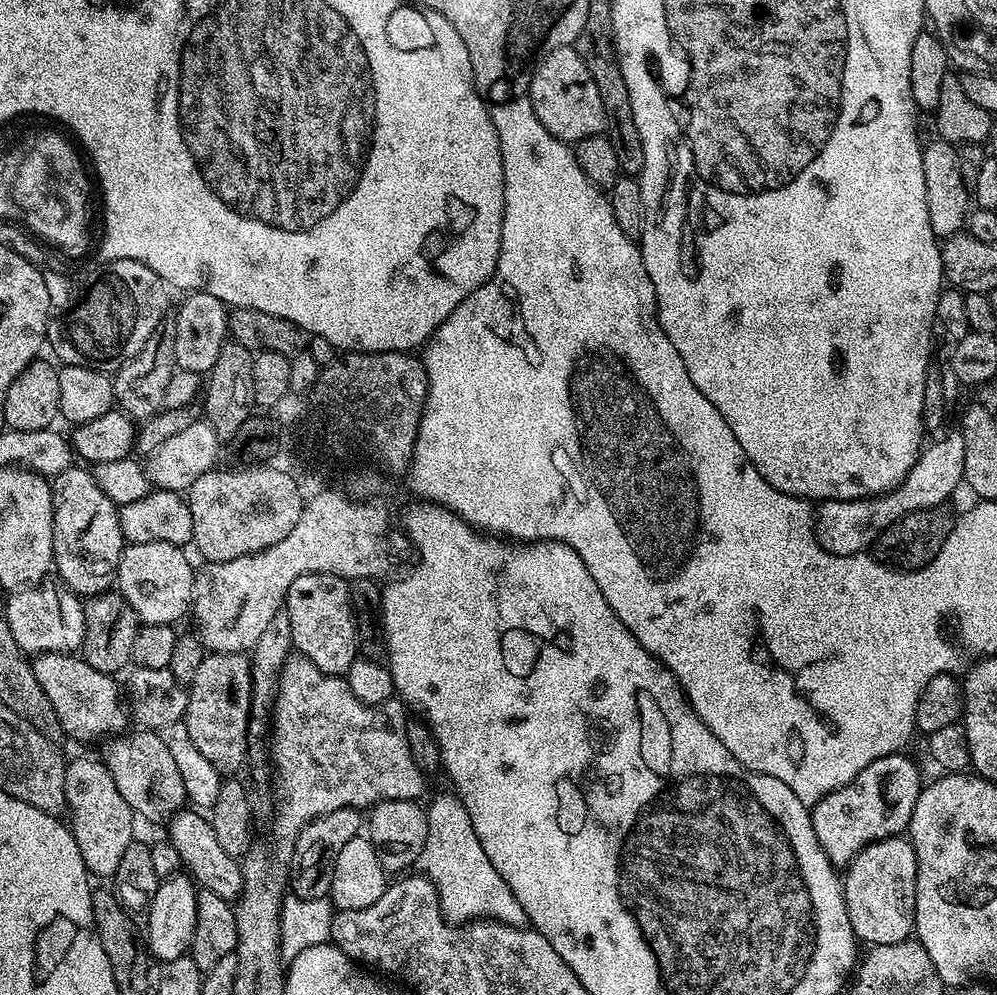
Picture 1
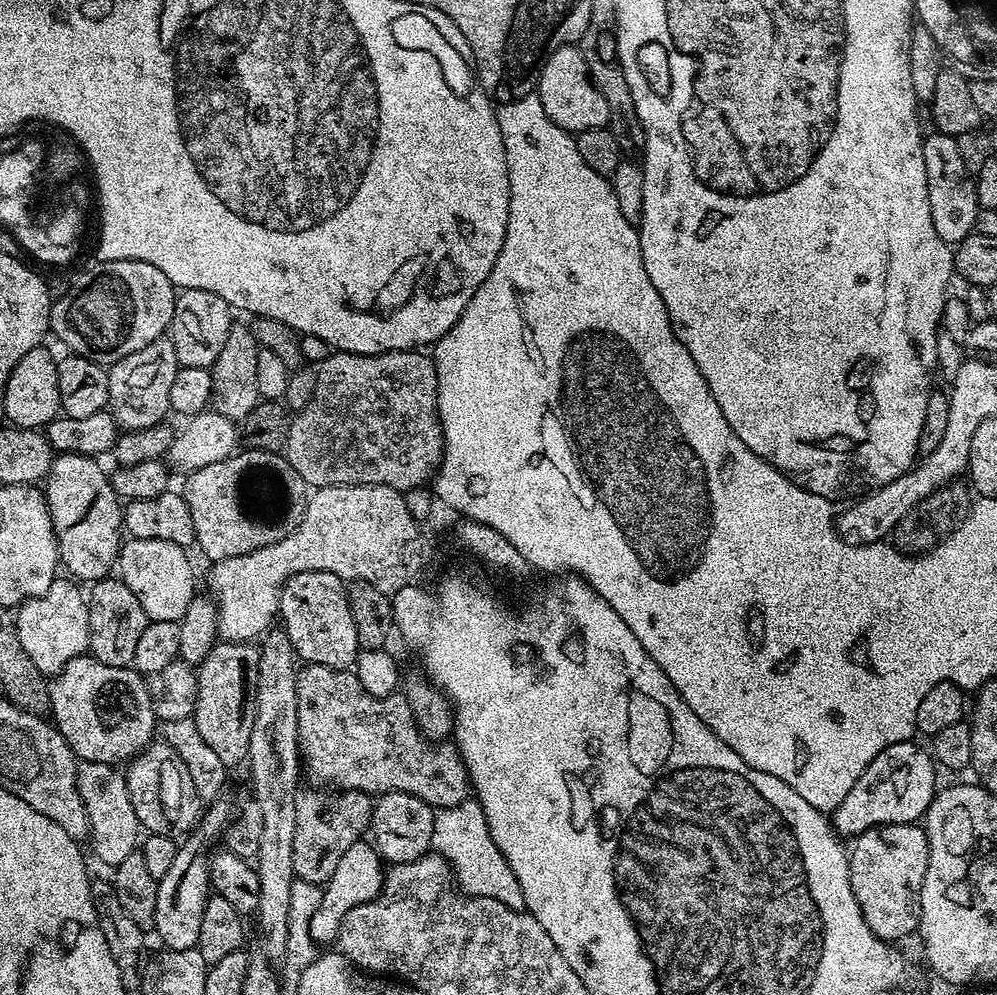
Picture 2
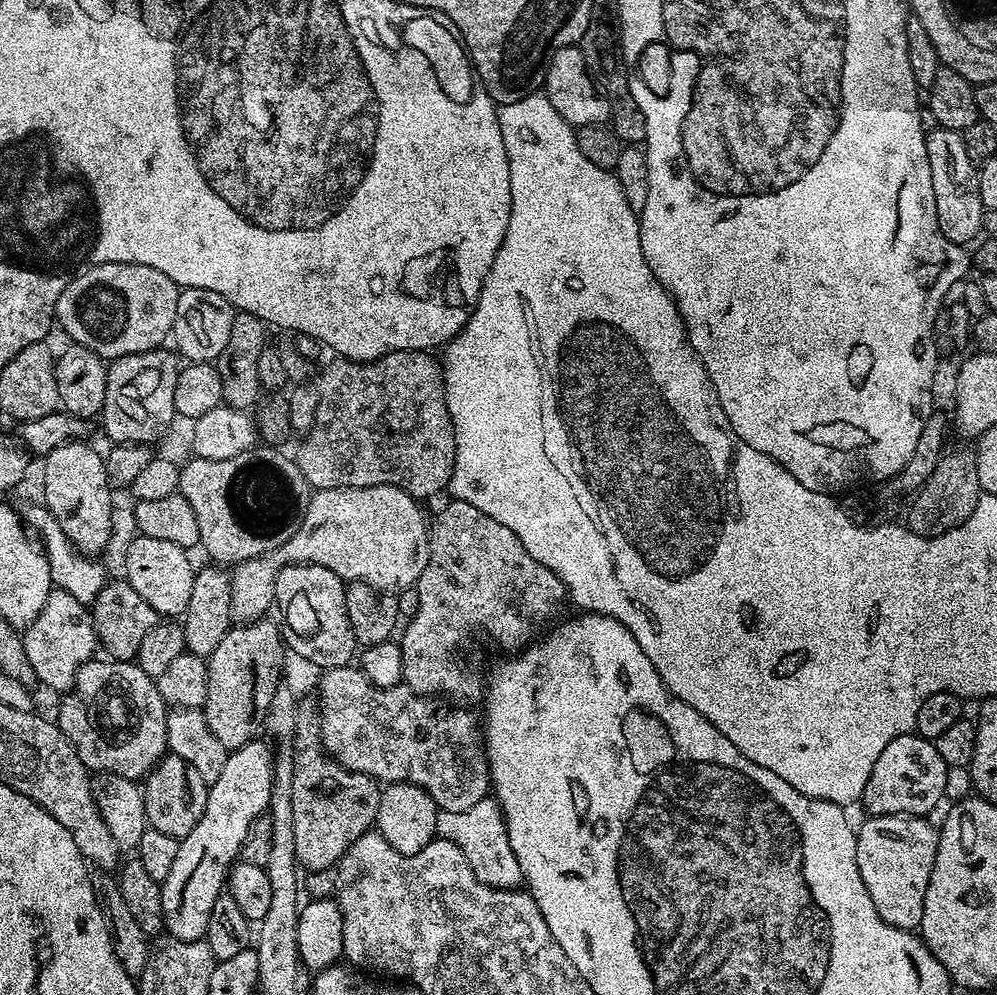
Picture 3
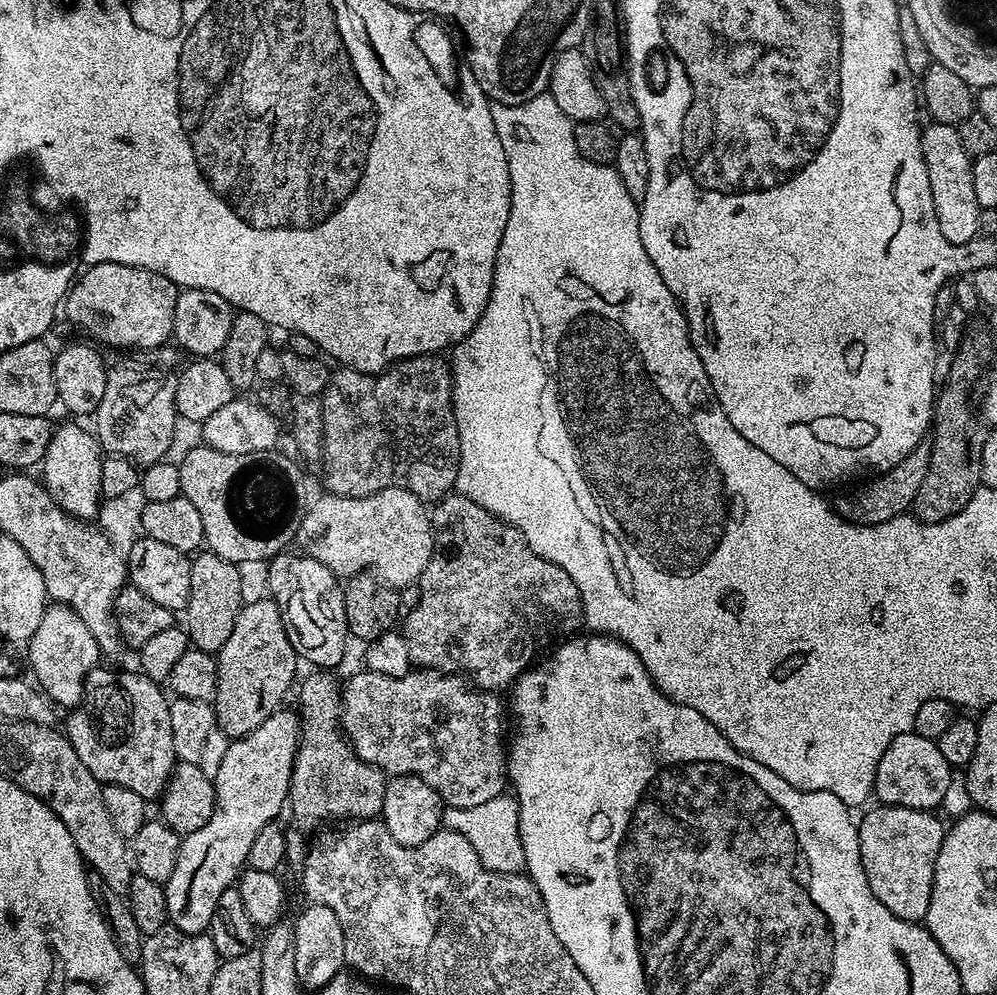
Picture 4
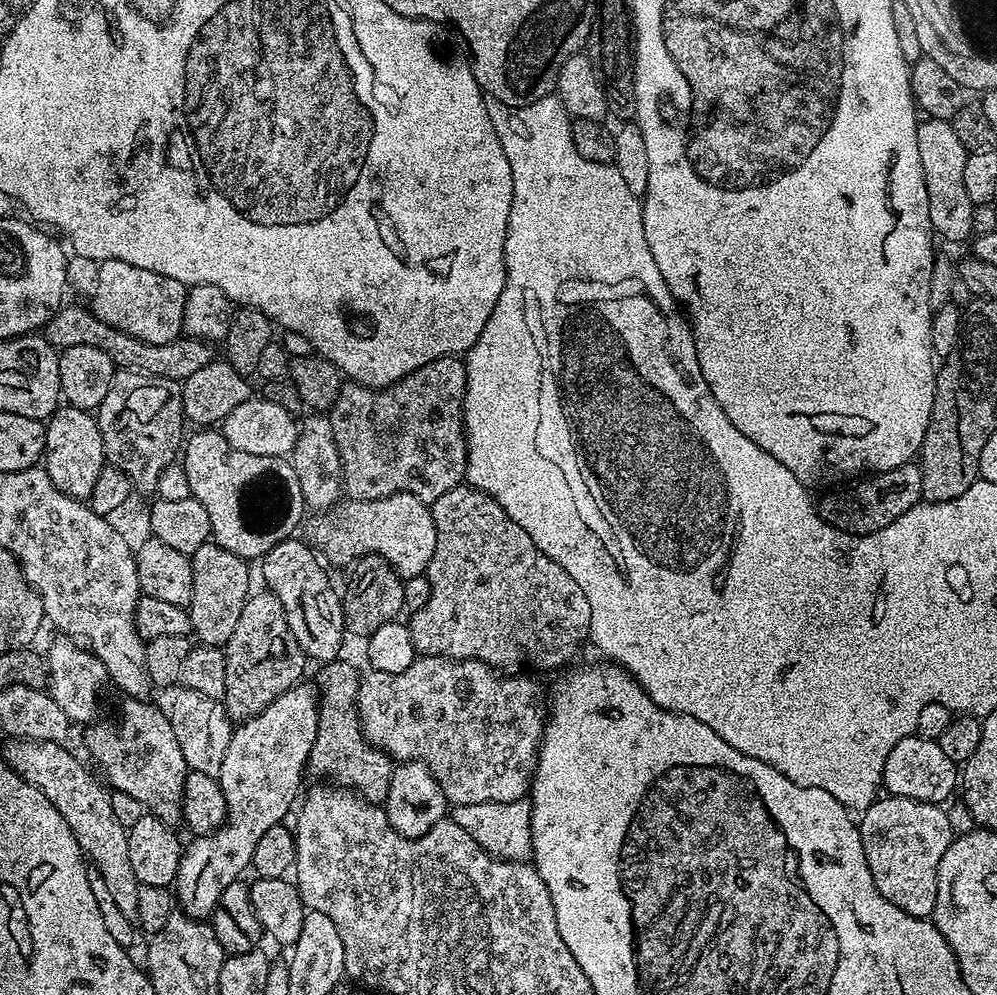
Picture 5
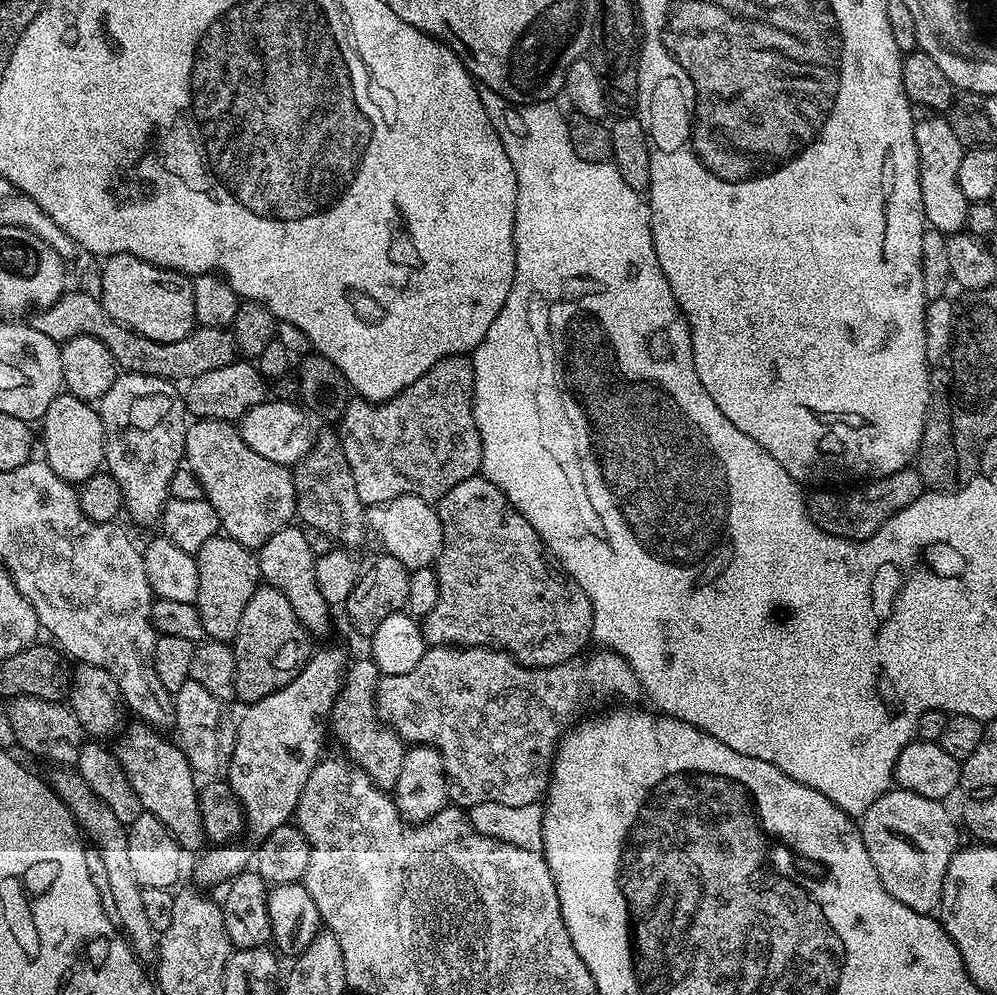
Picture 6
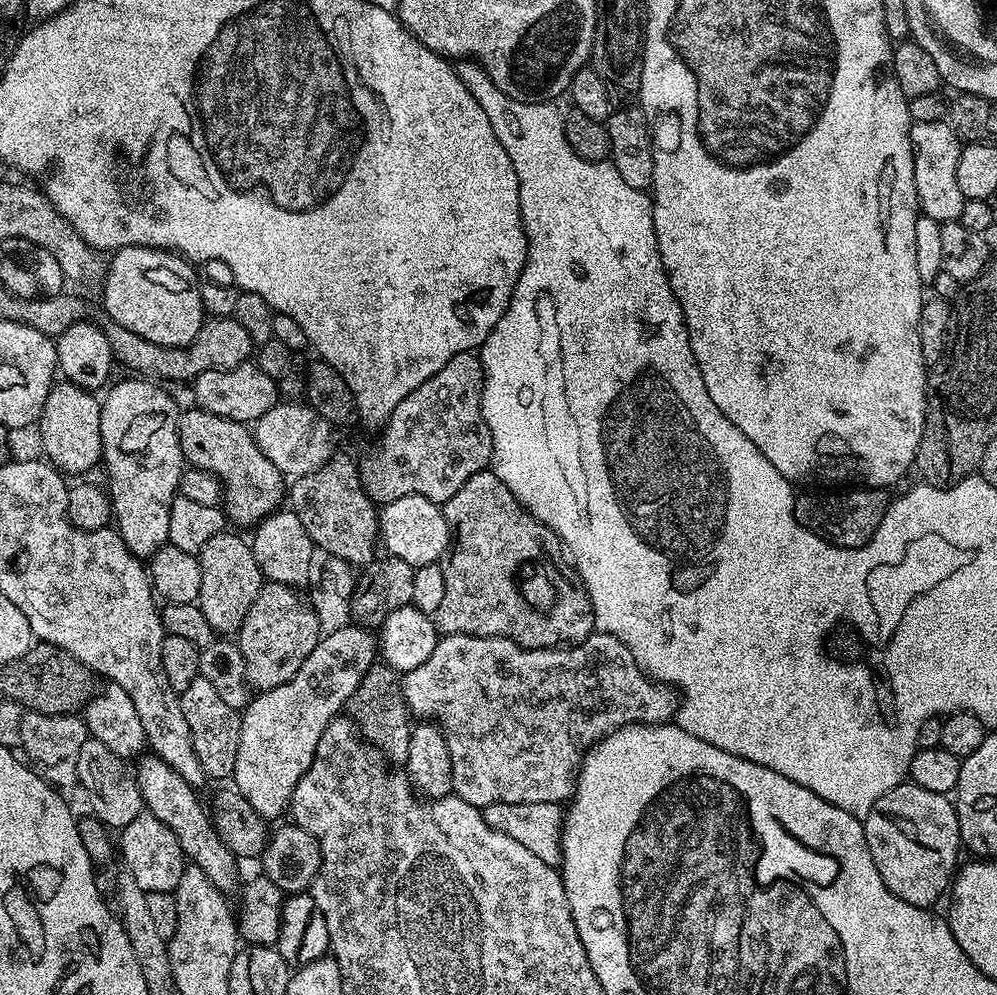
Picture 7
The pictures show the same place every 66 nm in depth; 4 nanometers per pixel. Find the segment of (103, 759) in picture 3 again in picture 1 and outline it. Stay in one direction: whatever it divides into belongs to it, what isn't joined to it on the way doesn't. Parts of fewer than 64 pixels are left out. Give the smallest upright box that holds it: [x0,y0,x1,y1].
[31,652,130,740]

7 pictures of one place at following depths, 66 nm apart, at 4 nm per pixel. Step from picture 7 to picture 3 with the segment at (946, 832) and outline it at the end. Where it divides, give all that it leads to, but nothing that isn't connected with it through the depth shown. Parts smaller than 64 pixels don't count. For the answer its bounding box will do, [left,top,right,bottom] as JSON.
[856,816,940,929]

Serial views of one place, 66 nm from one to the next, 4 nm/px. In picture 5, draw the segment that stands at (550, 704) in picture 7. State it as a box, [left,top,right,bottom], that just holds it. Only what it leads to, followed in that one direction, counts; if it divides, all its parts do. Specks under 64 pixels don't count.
[356,656,546,805]

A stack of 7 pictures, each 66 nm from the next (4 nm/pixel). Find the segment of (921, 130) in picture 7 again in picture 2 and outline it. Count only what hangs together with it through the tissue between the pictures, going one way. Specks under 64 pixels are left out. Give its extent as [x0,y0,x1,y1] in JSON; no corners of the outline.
[924,132,981,246]

